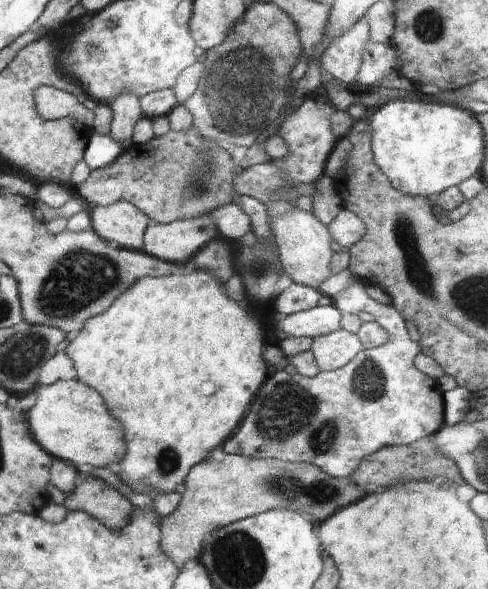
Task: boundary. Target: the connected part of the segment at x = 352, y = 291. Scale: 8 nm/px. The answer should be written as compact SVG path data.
M356 277L333 300L342 313L370 313L389 331L389 340L384 345L363 349L340 369L319 371L312 379L277 370L262 387L262 395L254 399L246 423L222 445L226 453L318 463L322 471L330 471L334 477L352 477L367 455L384 446L410 445L420 438L430 438L441 429L445 423L442 391L432 377L414 367L412 361L423 347L409 334L406 319L394 307L374 301L367 294L366 283Z

